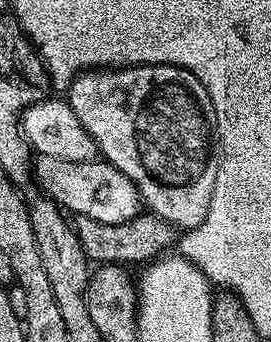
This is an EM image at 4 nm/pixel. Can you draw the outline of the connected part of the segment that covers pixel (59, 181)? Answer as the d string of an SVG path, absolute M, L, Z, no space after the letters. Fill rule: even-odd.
M37 156L31 172L35 180L37 176L38 186L45 191L42 193L66 213L95 218L95 222L103 222L104 224L118 224L135 218L142 211L143 201L141 195L137 193L137 187L123 173L115 170L115 166L106 164L100 158L87 161L63 161L50 156Z

